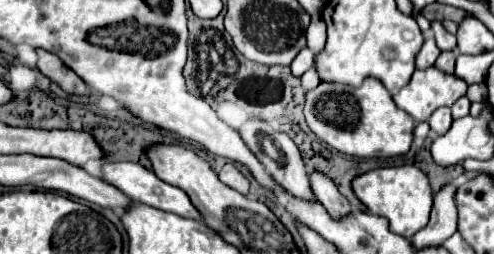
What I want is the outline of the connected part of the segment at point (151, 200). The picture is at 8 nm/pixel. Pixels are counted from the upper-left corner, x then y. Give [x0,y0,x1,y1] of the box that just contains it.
[101,162,203,220]

